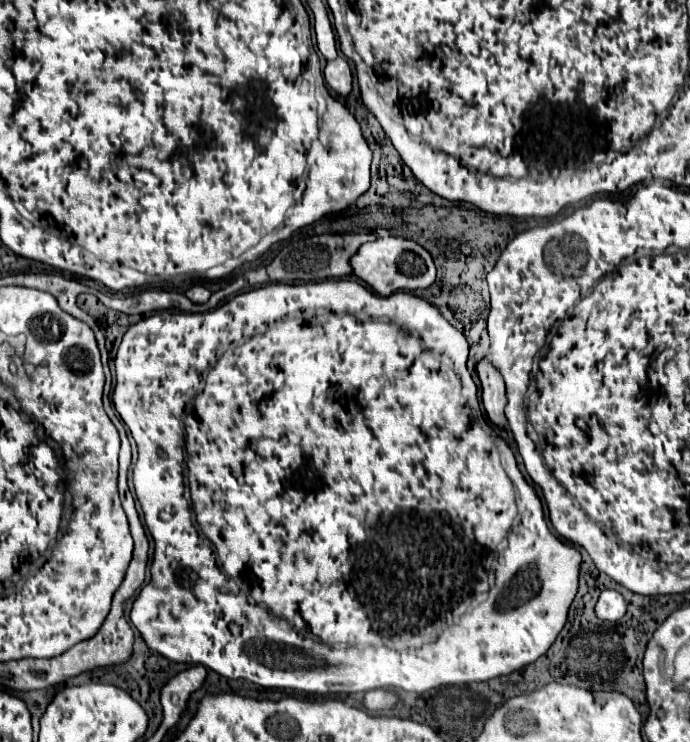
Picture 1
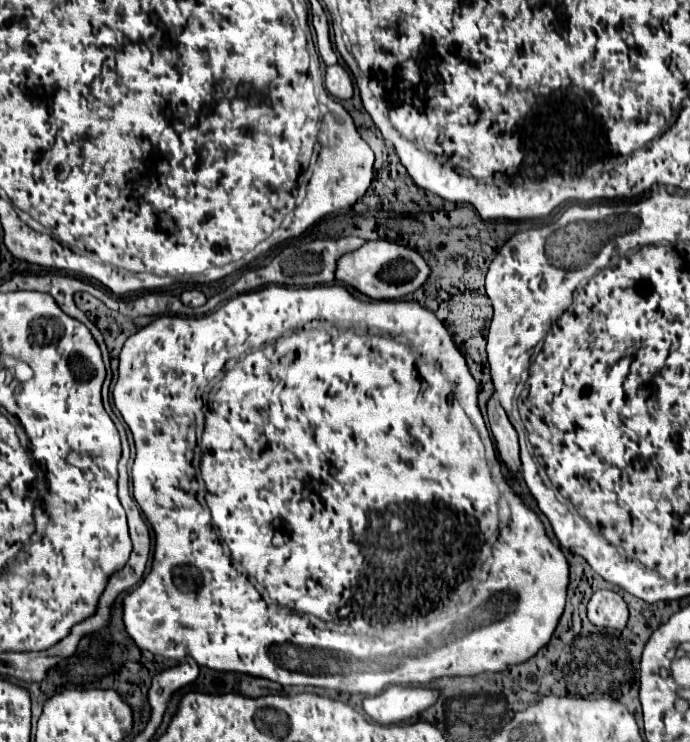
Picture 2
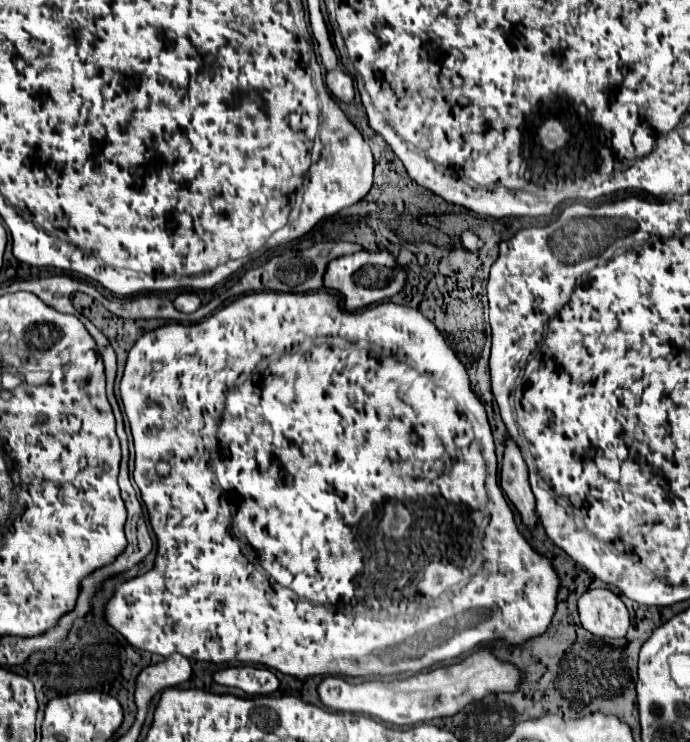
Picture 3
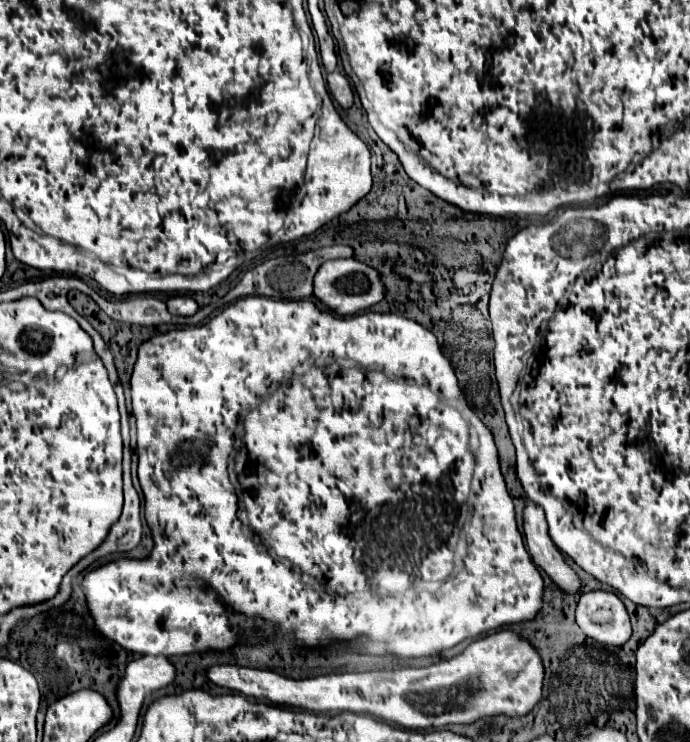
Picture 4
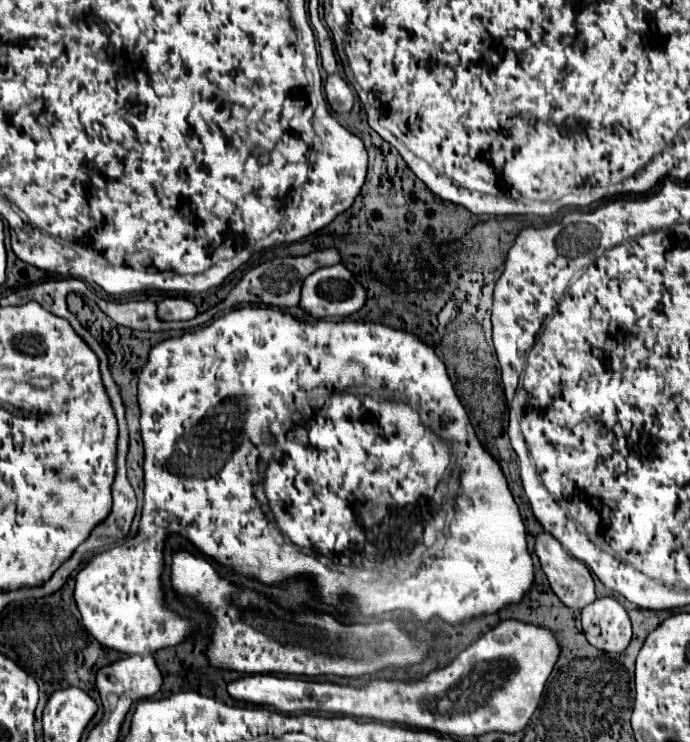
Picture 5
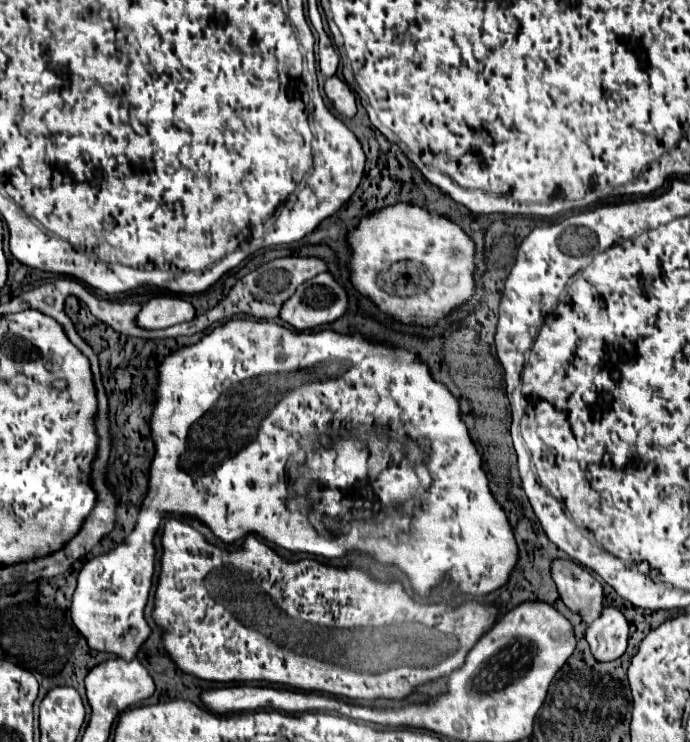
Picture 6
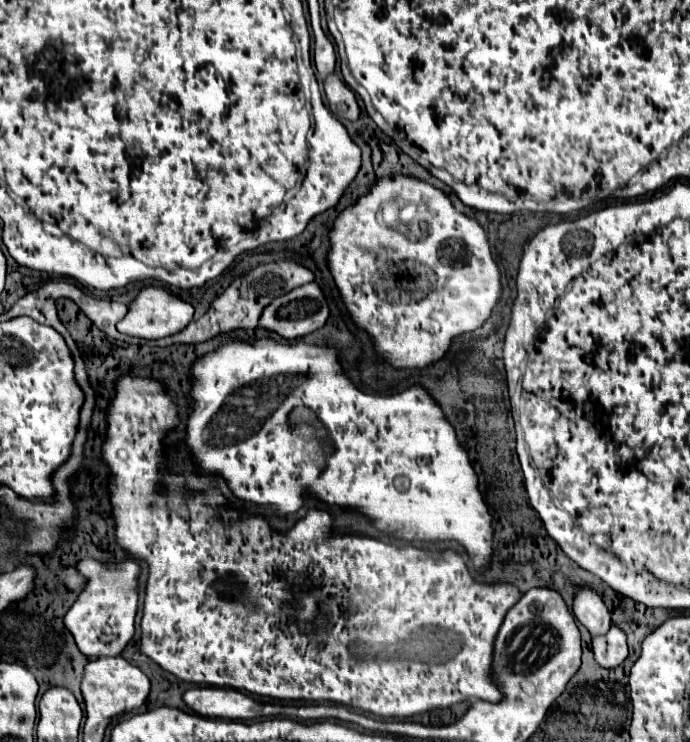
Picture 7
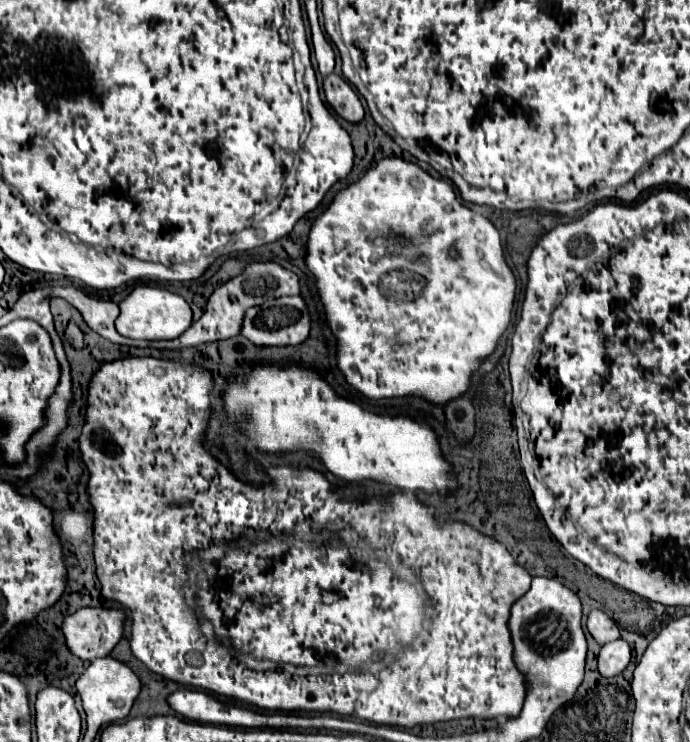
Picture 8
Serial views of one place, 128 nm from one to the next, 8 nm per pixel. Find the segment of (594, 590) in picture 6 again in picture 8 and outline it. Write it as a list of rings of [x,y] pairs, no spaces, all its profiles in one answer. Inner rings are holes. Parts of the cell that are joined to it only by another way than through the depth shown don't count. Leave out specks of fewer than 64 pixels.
[[[592,610],[592,612],[590,612],[586,626],[588,626],[588,632],[592,634],[592,638],[594,638],[600,646],[620,638],[620,630],[618,630],[616,622],[614,622],[610,616],[606,616],[604,612],[600,612],[600,610]]]

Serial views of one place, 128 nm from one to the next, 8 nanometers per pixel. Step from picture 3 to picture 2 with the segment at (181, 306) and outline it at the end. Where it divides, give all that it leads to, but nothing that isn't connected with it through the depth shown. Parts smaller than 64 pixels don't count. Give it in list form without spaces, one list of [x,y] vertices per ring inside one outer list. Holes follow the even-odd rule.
[[[186,290],[186,292],[182,292],[180,300],[182,300],[184,306],[190,306],[190,308],[206,304],[206,296],[200,290]]]

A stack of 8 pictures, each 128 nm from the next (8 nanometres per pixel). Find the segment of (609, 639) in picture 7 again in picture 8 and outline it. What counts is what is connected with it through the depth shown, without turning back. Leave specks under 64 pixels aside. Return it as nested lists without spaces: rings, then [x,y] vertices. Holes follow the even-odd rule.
[[[614,640],[602,646],[598,654],[598,670],[604,678],[618,676],[630,664],[630,646],[624,640]]]

